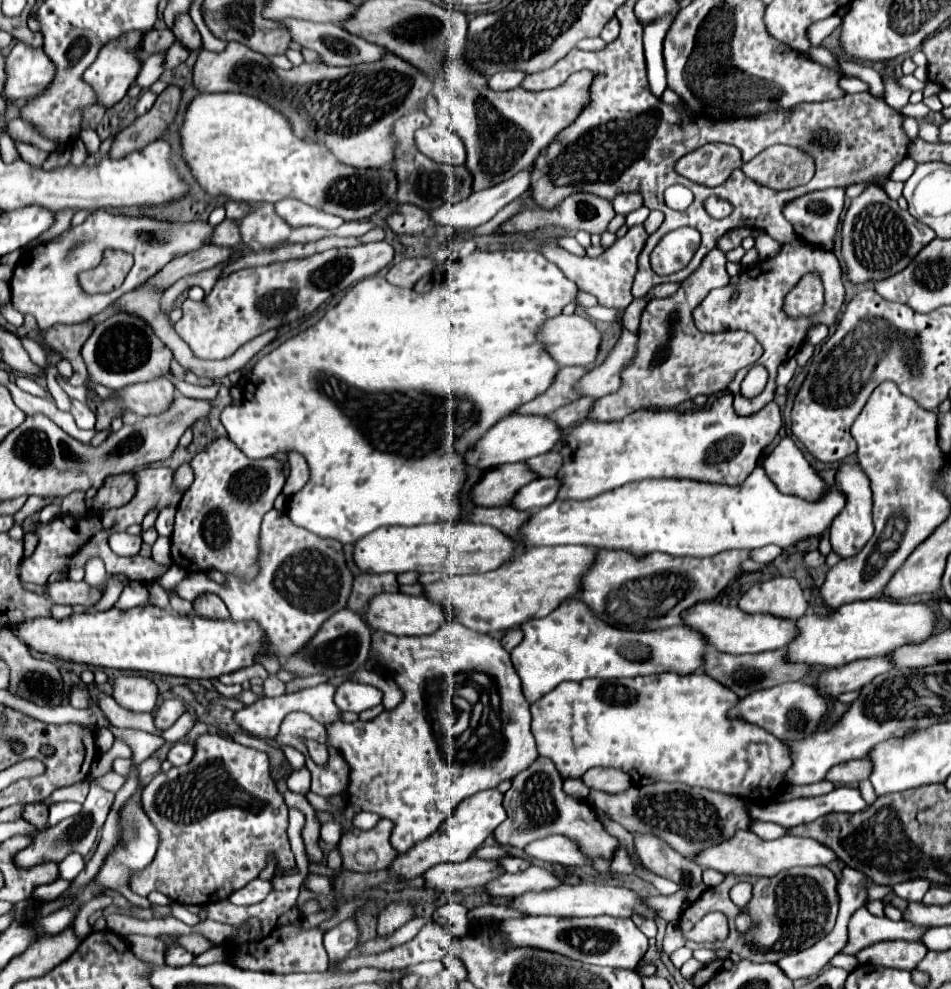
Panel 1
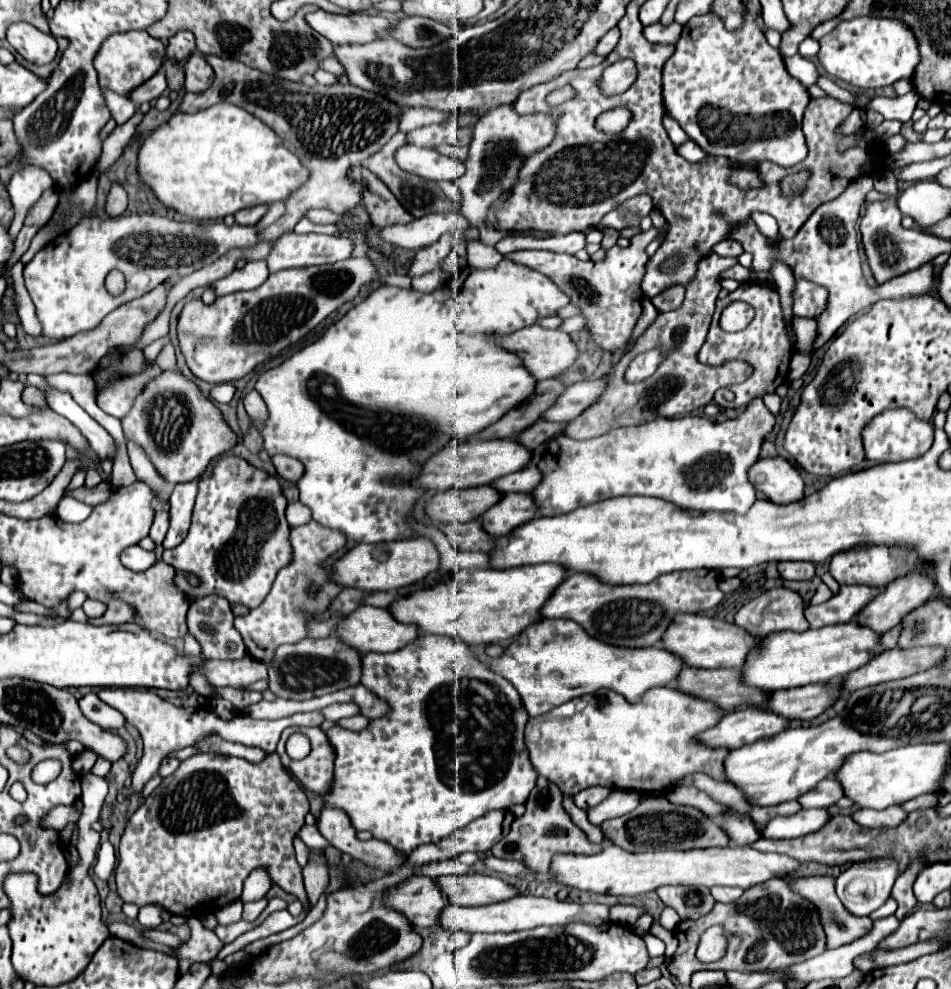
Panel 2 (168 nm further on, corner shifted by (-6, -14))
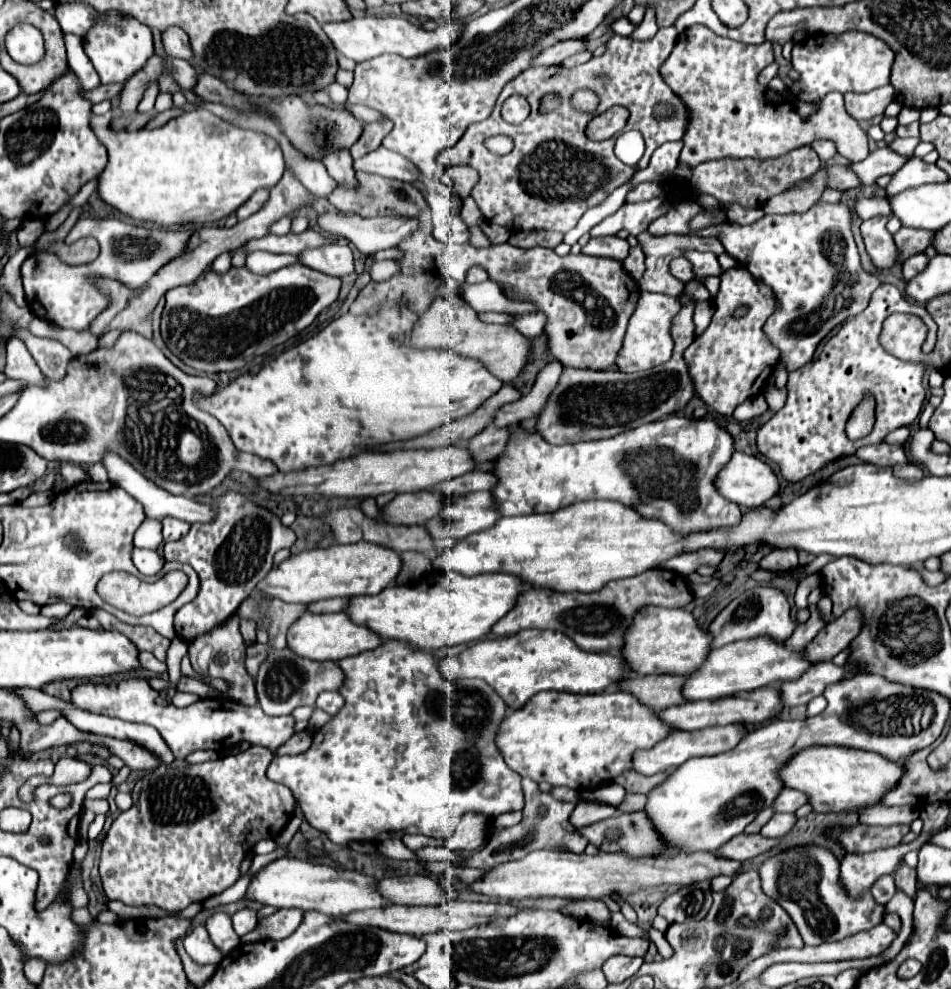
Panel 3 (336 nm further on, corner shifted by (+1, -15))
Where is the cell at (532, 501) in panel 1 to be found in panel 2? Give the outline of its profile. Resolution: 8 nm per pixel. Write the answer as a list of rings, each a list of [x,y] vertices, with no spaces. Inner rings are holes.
[[[504,494],[502,500],[484,512],[480,520],[484,530],[488,530],[488,534],[496,534],[498,538],[534,518],[540,518],[540,510],[532,494]]]

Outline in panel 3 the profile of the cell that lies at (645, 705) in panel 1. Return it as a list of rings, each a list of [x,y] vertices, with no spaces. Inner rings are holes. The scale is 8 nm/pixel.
[[[543,691],[541,695],[533,695],[529,703],[525,703],[521,709],[513,711],[501,721],[495,735],[495,745],[507,767],[521,777],[529,777],[535,783],[547,781],[553,787],[563,785],[575,791],[589,791],[597,785],[605,785],[609,779],[613,779],[613,775],[631,769],[629,755],[637,749],[653,747],[657,739],[663,739],[663,735],[669,735],[669,731],[673,729],[665,727],[665,723],[657,723],[657,719],[653,719],[653,711],[641,707],[635,699],[631,699],[629,693],[617,691],[595,695],[569,695],[565,691]]]

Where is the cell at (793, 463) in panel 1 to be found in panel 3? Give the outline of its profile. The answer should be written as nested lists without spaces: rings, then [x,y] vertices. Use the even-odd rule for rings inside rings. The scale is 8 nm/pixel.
[[[735,451],[715,477],[715,487],[727,501],[733,501],[743,509],[755,509],[777,495],[779,481],[767,463]]]

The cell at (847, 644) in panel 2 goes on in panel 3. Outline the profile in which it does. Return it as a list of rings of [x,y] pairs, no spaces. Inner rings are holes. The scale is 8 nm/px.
[[[757,637],[751,641],[737,641],[729,643],[721,649],[711,649],[705,661],[687,675],[681,695],[685,701],[699,701],[699,699],[721,699],[729,695],[737,695],[741,691],[755,691],[765,685],[775,685],[781,681],[797,679],[809,669],[809,661],[803,659],[803,651],[789,651],[783,643],[777,643],[767,637]]]

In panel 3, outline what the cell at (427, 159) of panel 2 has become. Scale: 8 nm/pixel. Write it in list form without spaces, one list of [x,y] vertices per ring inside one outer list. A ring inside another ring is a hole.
[[[377,147],[375,151],[353,161],[355,171],[365,171],[365,173],[373,173],[373,175],[381,175],[397,181],[409,181],[409,183],[417,181],[419,179],[417,169],[407,165],[409,163],[403,155],[397,155],[385,147]]]

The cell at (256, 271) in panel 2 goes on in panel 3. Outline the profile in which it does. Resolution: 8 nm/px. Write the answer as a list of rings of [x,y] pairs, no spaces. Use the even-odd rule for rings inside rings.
[[[253,251],[247,259],[247,267],[253,271],[253,273],[271,273],[271,271],[277,271],[281,267],[287,267],[287,265],[295,265],[299,263],[299,259],[295,255],[275,255],[275,253],[265,253],[265,251]]]

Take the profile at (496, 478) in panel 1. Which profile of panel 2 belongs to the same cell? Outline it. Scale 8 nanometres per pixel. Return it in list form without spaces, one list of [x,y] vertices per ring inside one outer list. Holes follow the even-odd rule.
[[[478,486],[466,490],[448,490],[436,494],[426,514],[436,522],[470,522],[478,520],[488,508],[502,500],[502,492],[492,486]]]

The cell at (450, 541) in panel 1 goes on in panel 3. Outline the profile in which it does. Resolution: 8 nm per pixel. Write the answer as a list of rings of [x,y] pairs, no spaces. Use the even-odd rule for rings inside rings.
[[[373,543],[353,545],[329,545],[301,551],[275,565],[267,577],[257,583],[259,595],[281,599],[285,603],[313,603],[331,597],[355,597],[355,595],[377,595],[381,593],[399,573],[401,559],[395,551],[389,551]]]

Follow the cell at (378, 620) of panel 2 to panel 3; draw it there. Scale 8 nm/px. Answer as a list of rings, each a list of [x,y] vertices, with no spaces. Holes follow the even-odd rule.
[[[305,613],[287,631],[287,647],[295,655],[307,657],[311,661],[339,661],[339,659],[375,649],[379,643],[381,643],[379,635],[375,635],[367,627],[353,625],[345,613],[331,613],[331,615]]]

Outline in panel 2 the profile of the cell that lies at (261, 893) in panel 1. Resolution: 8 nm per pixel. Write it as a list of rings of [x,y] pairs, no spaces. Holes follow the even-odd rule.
[[[256,868],[250,874],[248,882],[244,882],[244,894],[240,896],[240,900],[246,904],[246,902],[256,902],[266,896],[269,891],[272,882],[265,868]]]

